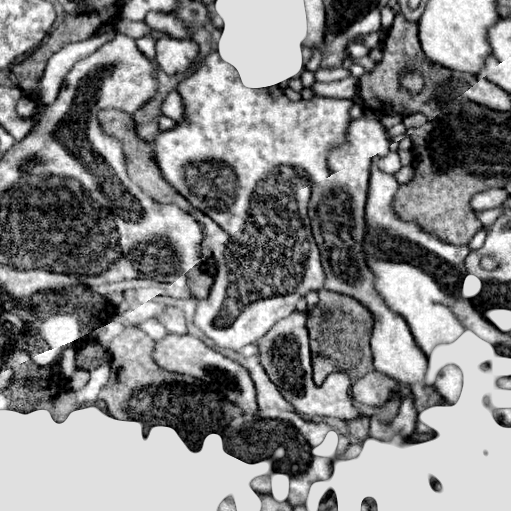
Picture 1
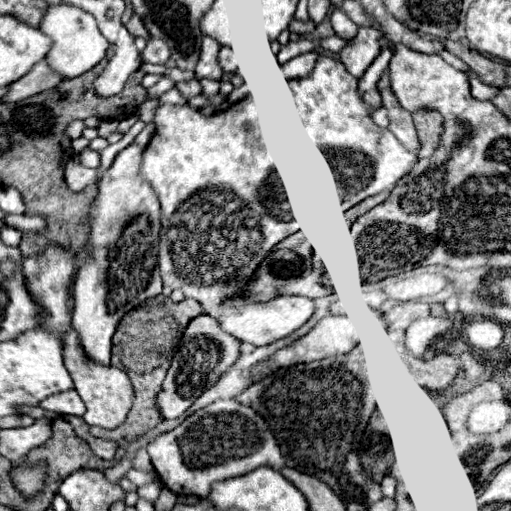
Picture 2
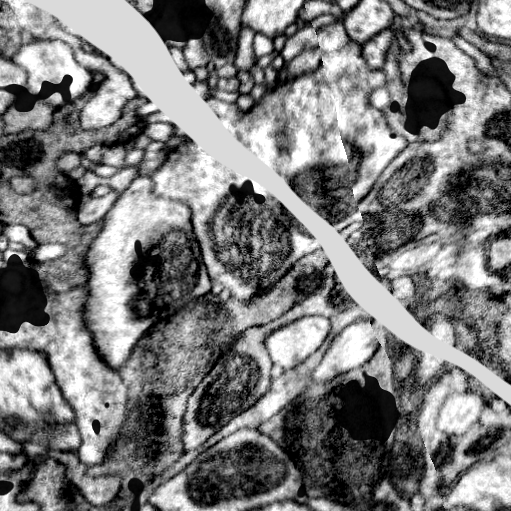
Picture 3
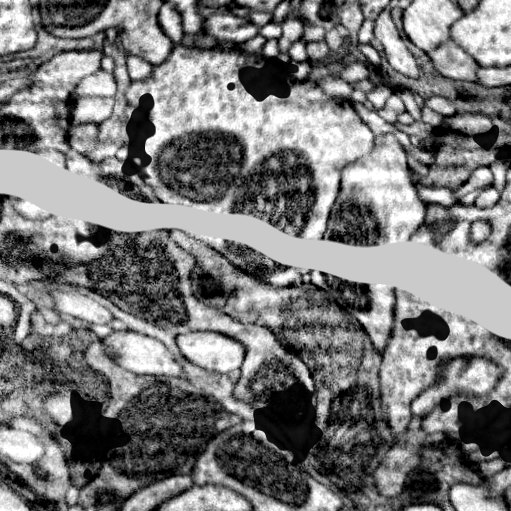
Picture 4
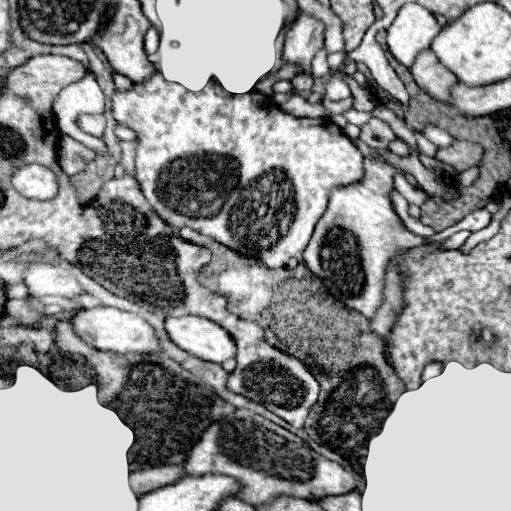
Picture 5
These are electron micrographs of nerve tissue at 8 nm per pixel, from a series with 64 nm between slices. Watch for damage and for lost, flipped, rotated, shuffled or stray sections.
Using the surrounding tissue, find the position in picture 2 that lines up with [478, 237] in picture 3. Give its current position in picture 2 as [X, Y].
[498, 268]

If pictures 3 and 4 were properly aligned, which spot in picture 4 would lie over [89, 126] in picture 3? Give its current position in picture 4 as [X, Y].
[410, 72]

